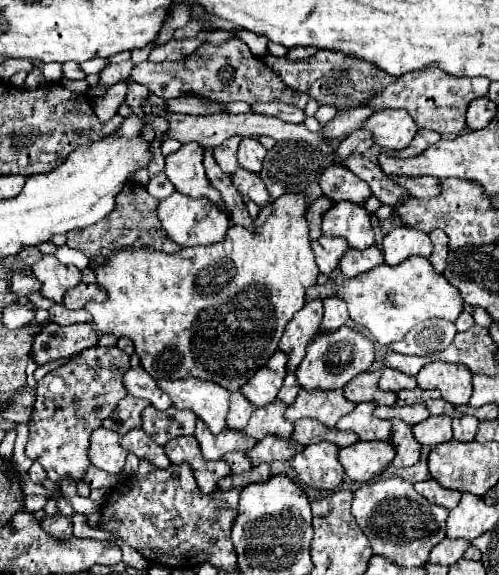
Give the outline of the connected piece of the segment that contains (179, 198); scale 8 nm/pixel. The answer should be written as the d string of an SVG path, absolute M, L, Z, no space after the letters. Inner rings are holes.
M174 193L166 197L166 201L160 201L158 205L158 219L162 223L162 229L168 233L168 237L178 243L180 247L192 247L192 245L212 245L224 239L230 221L226 213L218 211L216 205L210 205L206 199L192 199L182 193Z

